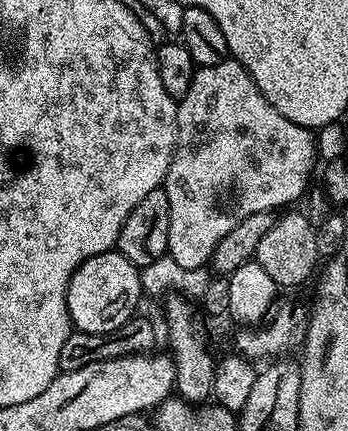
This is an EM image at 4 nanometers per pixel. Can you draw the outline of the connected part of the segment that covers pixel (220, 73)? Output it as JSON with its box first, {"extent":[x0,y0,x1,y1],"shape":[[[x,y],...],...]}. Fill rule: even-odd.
{"extent":[165,60,318,268],"shape":[[[236,60],[202,66],[191,80],[191,88],[177,102],[177,149],[165,177],[167,204],[171,204],[171,224],[167,231],[167,254],[182,268],[210,265],[215,244],[235,228],[235,224],[255,216],[255,212],[277,212],[301,193],[308,191],[313,165],[318,165],[314,131],[283,117],[259,92],[255,80]]]}

